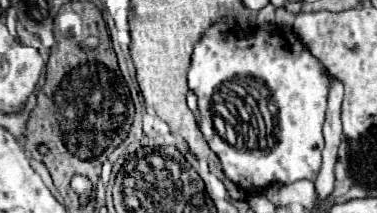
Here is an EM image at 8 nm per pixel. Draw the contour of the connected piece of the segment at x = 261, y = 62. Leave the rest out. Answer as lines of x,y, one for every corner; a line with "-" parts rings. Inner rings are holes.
223,18
211,24
195,44
187,78
189,90
193,90
199,100
199,128
209,148
219,156
223,172
237,186
241,186
245,192
253,192
257,188
267,188
275,182
289,184
301,178
315,180
321,168
321,128
325,122
331,78
325,64
305,46
301,46
299,38
293,32
271,34
269,30
255,28
253,32
247,32
243,34
243,38
239,38
231,32
227,20
-
243,76
263,80
271,88
271,98
279,108
279,136
275,136
275,146
263,152
255,152
249,148
231,148
231,144
227,144
227,140
223,140
223,136
219,136
215,132
215,126
211,124
213,94
223,82

